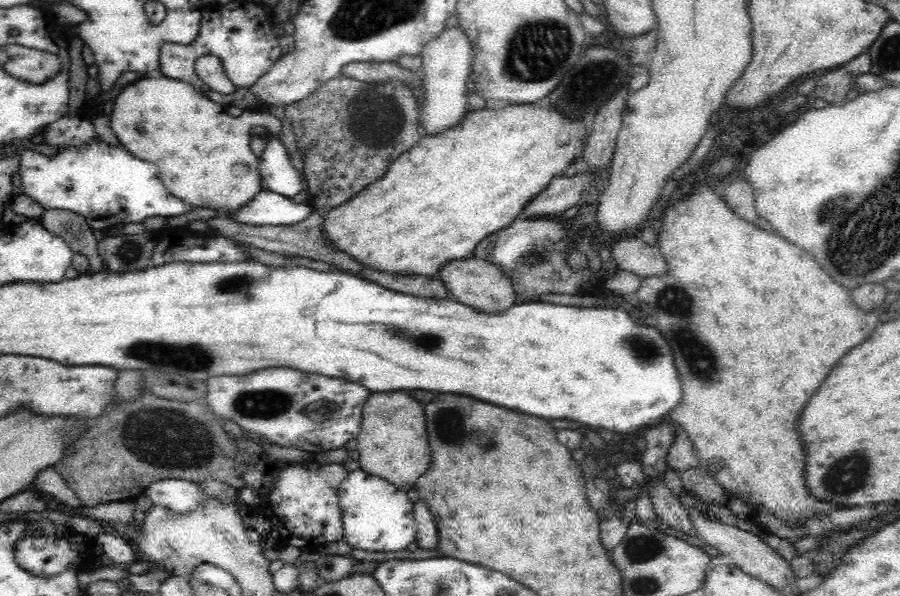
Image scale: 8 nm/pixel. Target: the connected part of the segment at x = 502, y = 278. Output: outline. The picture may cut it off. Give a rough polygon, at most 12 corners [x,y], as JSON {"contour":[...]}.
{"contour":[[472,256],[445,263],[454,300],[494,314],[516,305],[512,281]]}

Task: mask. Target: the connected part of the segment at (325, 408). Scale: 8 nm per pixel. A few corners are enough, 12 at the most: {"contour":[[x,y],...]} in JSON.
{"contour":[[288,367],[206,382],[216,418],[312,453],[358,438],[357,382]]}

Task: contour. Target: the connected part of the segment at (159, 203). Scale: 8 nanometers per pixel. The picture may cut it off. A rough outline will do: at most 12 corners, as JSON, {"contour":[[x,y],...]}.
{"contour":[[101,140],[20,158],[22,192],[90,228],[192,206]]}

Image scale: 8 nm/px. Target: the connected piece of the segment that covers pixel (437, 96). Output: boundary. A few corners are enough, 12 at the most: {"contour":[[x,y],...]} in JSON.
{"contour":[[455,25],[421,50],[418,124],[432,135],[467,113],[472,45]]}

